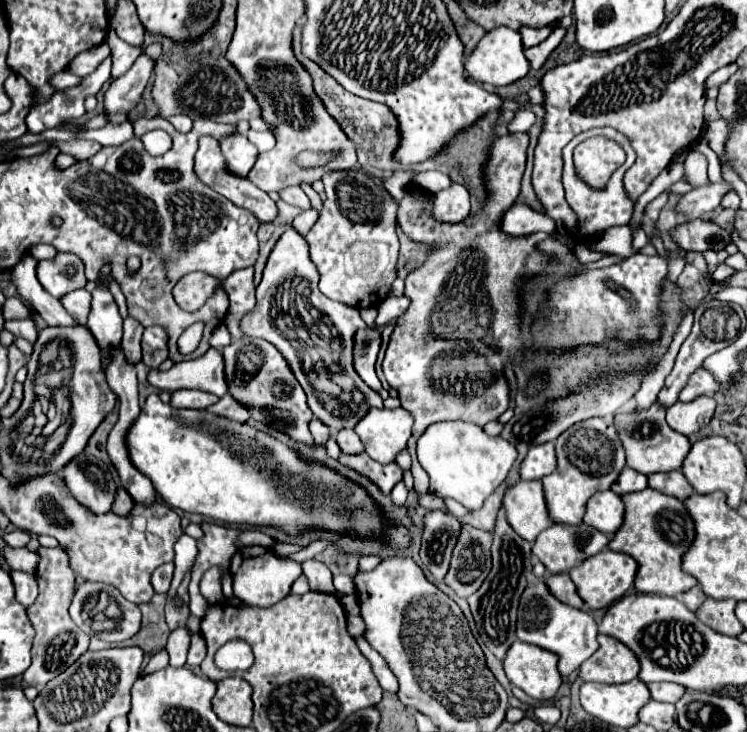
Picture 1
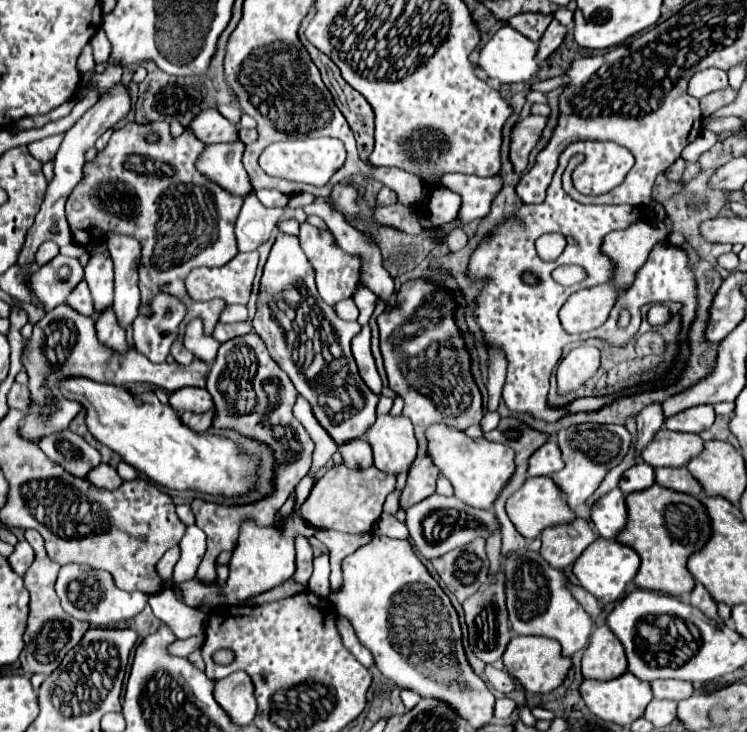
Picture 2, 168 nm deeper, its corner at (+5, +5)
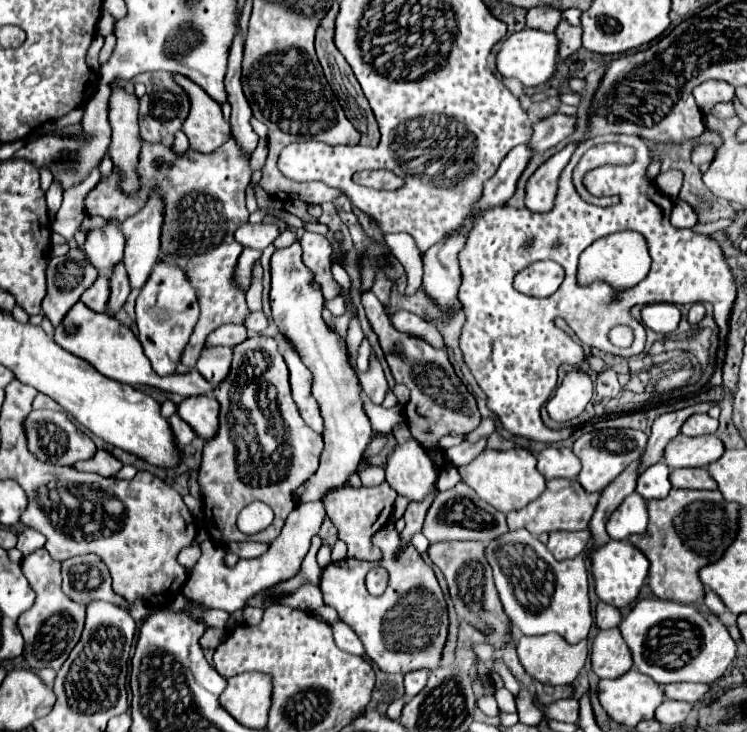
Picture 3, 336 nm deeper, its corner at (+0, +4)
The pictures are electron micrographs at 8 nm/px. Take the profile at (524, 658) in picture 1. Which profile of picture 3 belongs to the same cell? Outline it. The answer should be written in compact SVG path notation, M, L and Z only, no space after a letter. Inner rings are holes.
M545 634L545 636L521 636L517 644L519 662L525 668L525 672L535 678L537 682L549 684L549 686L561 686L571 684L579 670L583 668L587 660L587 642L569 644L567 640L559 638L559 634Z

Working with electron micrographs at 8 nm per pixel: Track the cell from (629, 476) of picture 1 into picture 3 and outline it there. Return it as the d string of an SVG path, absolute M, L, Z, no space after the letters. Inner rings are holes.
M657 462L653 466L649 466L639 478L637 478L637 488L635 492L641 494L645 500L651 498L665 498L671 490L669 484L669 468L665 462Z

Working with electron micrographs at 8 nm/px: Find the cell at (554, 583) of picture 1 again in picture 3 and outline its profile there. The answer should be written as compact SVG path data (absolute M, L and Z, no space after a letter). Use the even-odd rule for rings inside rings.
M599 602L597 608L595 608L595 622L599 628L613 628L621 622L621 612L619 608L611 606L611 604L605 604L605 602Z

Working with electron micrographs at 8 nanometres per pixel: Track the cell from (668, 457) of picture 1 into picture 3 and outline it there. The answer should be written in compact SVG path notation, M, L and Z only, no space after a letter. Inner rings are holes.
M679 434L673 438L665 448L665 464L671 468L697 468L707 466L707 462L713 462L723 454L723 442L717 436L697 436L689 438Z

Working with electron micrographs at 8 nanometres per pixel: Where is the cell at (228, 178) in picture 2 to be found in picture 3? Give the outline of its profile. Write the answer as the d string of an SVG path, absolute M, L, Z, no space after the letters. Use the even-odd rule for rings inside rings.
M237 32L233 46L229 50L229 70L225 76L225 90L227 90L227 100L231 104L229 124L231 124L233 138L235 138L235 142L239 142L241 150L245 154L249 154L255 150L259 136L251 128L249 120L253 118L253 114L251 114L249 102L241 90L241 58L243 58L243 38Z

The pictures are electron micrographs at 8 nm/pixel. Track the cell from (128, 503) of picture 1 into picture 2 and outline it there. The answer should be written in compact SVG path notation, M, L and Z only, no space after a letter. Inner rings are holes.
M100 463L96 465L88 475L86 479L90 483L94 483L96 487L102 487L102 489L118 489L118 485L122 485L122 479L120 475L116 473L116 467L108 465L108 463Z

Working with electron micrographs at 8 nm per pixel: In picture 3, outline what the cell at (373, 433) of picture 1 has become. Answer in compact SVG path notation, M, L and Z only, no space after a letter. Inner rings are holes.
M411 438L403 444L395 444L387 454L385 480L397 492L409 500L423 500L429 492L435 478L433 462L423 450L423 446Z

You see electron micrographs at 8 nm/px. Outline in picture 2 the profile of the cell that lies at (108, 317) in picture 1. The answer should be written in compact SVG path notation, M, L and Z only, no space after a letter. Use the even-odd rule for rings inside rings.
M90 253L84 273L84 279L94 297L94 309L100 313L106 305L112 305L114 295L114 269L110 253Z

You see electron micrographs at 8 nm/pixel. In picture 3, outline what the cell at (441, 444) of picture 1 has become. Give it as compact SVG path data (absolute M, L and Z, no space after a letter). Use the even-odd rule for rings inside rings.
M487 448L469 464L459 466L457 470L459 470L461 480L467 482L467 486L471 486L481 500L491 504L499 512L507 514L511 510L519 510L527 506L545 490L545 478L539 474L535 464L537 464L537 458L525 448L513 448L513 450Z

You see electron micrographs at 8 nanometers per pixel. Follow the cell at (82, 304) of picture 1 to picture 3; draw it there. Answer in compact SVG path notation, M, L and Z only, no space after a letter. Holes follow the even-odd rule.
M99 276L91 288L87 288L87 294L83 294L81 298L85 302L85 306L89 306L91 310L95 312L103 312L105 310L105 304L109 300L109 280Z

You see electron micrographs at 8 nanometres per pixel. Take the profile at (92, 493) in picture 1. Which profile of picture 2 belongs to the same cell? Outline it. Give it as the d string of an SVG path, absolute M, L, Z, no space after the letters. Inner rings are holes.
M70 429L40 437L38 447L52 461L58 461L58 465L78 477L86 477L86 473L100 463L100 453Z

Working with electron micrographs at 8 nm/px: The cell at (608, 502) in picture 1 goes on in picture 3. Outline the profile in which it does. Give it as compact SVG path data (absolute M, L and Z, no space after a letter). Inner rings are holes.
M637 492L629 494L607 520L607 534L613 540L625 540L631 534L643 534L647 528L647 506Z

